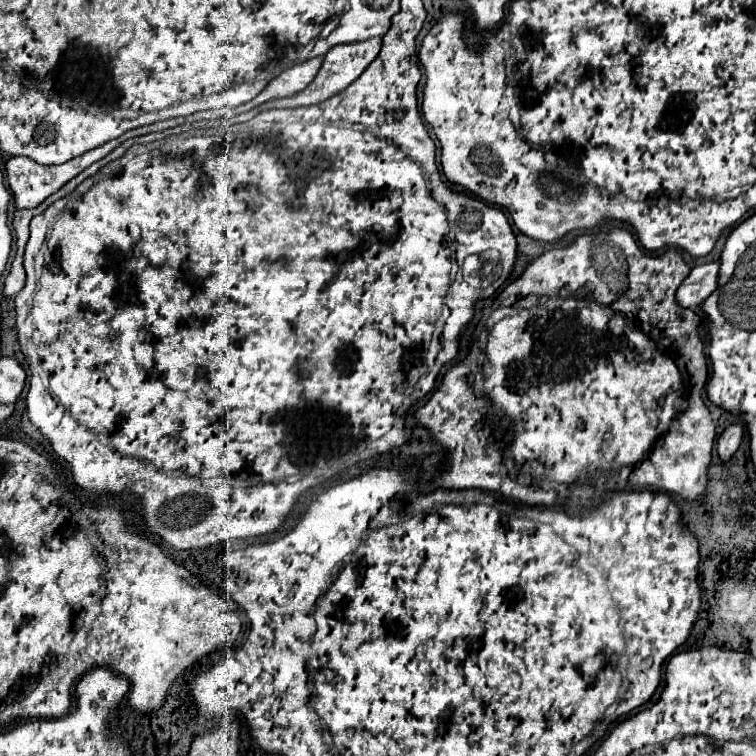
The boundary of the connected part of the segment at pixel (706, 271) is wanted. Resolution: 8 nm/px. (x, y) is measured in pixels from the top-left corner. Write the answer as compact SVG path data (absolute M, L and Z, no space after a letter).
M717 262L695 266L677 290L677 302L683 308L697 308L717 286Z

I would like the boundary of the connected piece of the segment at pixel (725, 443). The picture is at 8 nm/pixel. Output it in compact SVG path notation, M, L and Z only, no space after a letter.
M733 424L729 426L721 438L717 440L717 454L721 462L729 462L733 458L733 454L737 452L739 444L743 440L743 426L741 424Z

